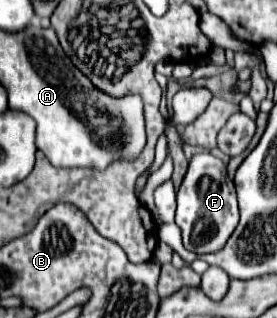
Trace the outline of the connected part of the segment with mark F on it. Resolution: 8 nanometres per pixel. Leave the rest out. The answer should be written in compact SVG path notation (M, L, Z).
M199 152L191 158L189 170L177 190L177 212L175 224L183 232L183 244L187 250L207 254L221 250L227 238L233 234L239 222L235 188L227 178L225 164L211 152Z

